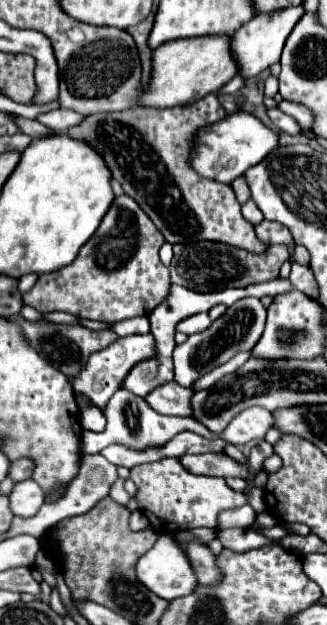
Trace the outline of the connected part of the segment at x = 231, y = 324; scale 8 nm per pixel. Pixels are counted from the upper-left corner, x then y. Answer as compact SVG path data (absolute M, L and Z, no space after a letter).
M245 297L237 303L233 303L231 307L227 307L227 311L219 319L215 319L211 323L211 327L207 327L201 333L189 335L189 339L183 345L175 347L175 351L173 351L175 381L183 387L191 387L195 379L199 379L201 375L209 373L211 369L227 363L237 353L251 351L251 347L255 347L255 343L259 341L259 337L263 333L265 317L267 317L267 309L255 297Z

